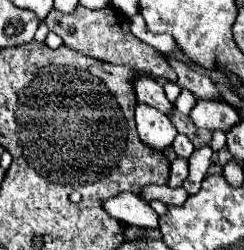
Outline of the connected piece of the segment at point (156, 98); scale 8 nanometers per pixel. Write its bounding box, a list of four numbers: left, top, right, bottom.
[133,76,175,116]

